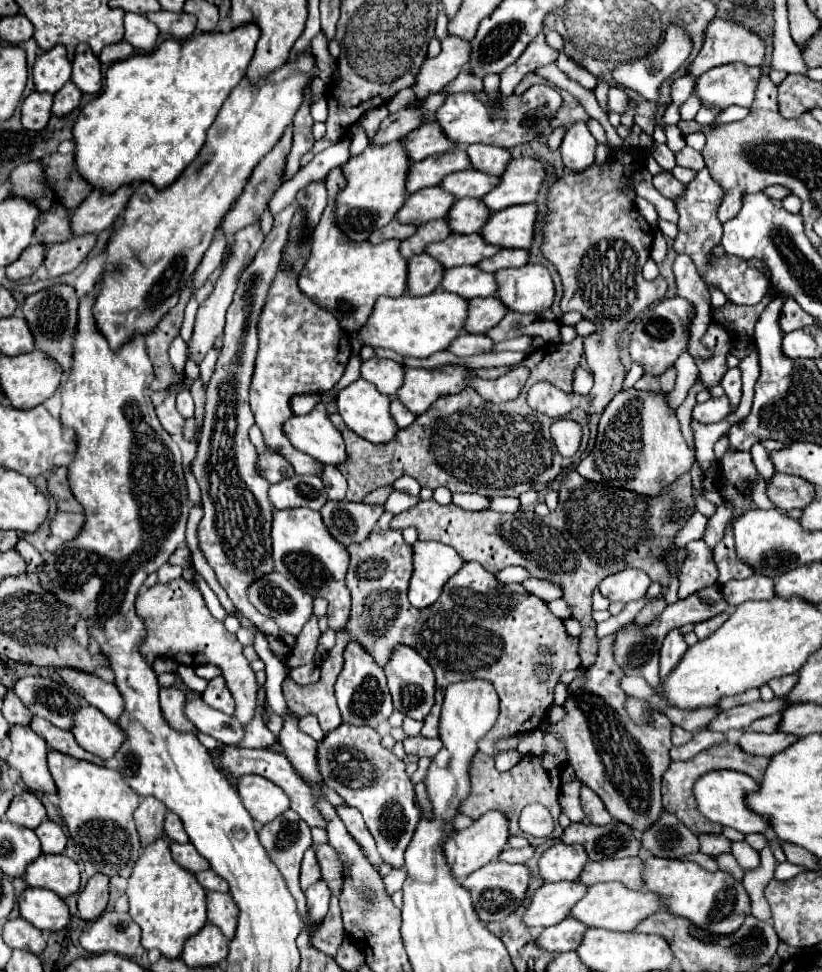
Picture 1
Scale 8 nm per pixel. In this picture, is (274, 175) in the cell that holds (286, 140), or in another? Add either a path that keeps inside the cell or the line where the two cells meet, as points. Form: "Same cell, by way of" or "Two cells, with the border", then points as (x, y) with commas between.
Same cell, by way of (278, 158)

